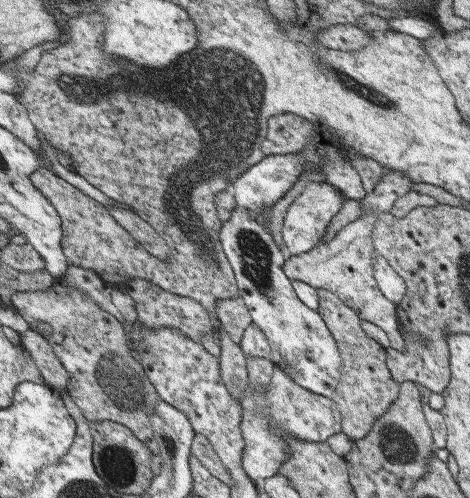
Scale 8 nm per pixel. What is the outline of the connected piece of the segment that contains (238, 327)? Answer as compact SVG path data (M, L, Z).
M243 297L218 300L216 313L229 338L236 343L242 341L245 331L254 323L251 306Z

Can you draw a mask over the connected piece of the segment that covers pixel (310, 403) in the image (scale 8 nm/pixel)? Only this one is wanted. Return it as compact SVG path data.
M278 371L264 392L248 386L241 402L244 413L240 427L246 442L242 461L245 472L253 481L275 476L281 464L289 458L288 442L280 436L281 431L312 443L325 442L344 430L344 416L336 402L331 397L303 388L285 371Z

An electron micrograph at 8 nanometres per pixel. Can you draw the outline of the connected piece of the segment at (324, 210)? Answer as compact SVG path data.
M308 182L305 193L289 207L283 227L283 238L293 255L305 254L313 250L327 234L335 214L339 214L345 200L341 190L329 182Z

